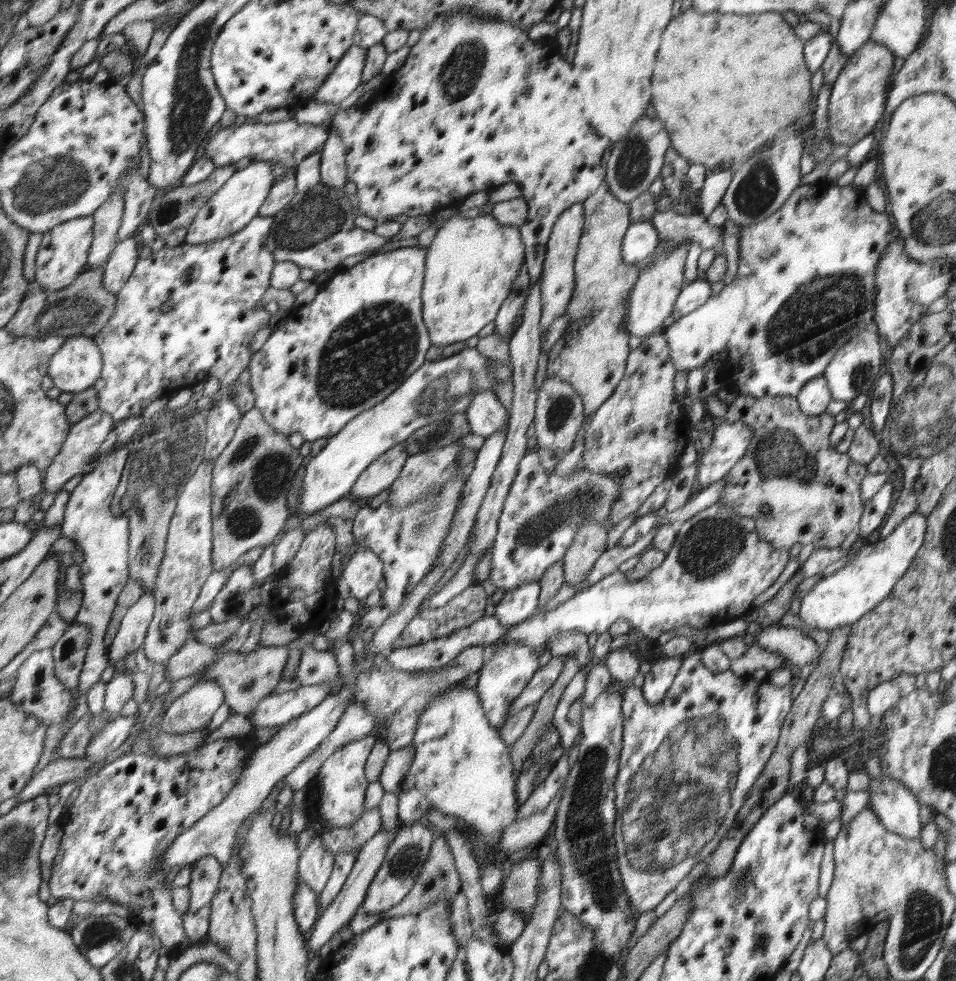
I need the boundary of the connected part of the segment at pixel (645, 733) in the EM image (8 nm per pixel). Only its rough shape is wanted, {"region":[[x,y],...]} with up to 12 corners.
{"region":[[682,658],[629,683],[620,872],[635,920],[736,823],[792,685]]}

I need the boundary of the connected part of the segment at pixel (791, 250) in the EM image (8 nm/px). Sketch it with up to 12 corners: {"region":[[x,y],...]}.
{"region":[[809,183],[742,226],[735,279],[662,331],[796,397],[874,322],[886,210]]}

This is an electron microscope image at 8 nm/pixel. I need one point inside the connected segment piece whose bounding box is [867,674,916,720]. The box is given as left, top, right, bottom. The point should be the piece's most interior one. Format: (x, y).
(884, 696)

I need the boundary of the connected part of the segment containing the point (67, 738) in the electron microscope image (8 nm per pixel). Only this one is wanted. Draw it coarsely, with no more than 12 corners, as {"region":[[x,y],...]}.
{"region":[[87,712],[66,733],[57,757],[86,756],[93,714]]}

